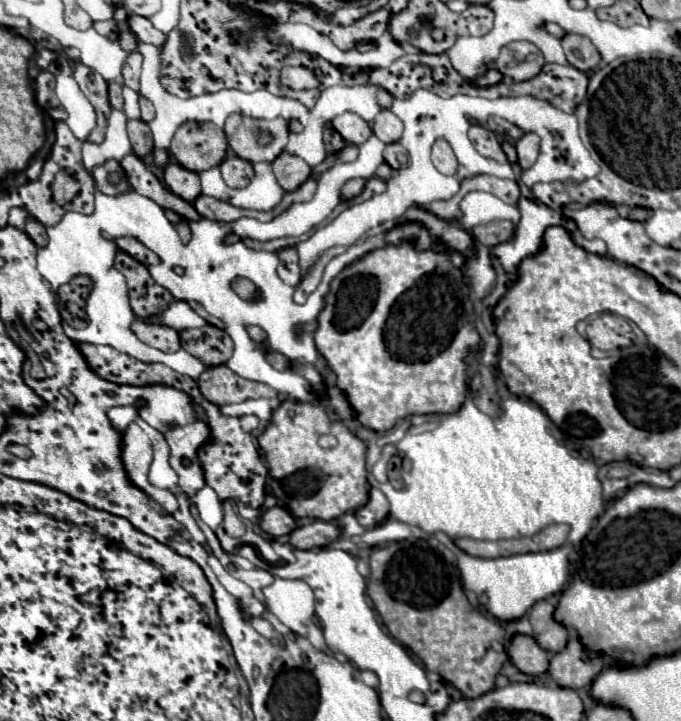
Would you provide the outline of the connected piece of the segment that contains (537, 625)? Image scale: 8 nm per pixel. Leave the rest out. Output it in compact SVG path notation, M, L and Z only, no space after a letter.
M539 601L529 609L527 619L533 627L531 637L539 643L539 647L549 653L559 653L567 645L567 629L553 619L553 611L555 607L551 603Z

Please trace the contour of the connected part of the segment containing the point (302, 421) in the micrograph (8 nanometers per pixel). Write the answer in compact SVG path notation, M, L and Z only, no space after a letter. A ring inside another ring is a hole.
M283 401L257 441L265 453L269 475L279 481L283 489L275 491L275 497L293 517L333 521L367 503L367 445L343 427L335 413L325 411L321 405ZM321 435L333 435L337 445L331 449L319 447L317 441Z

